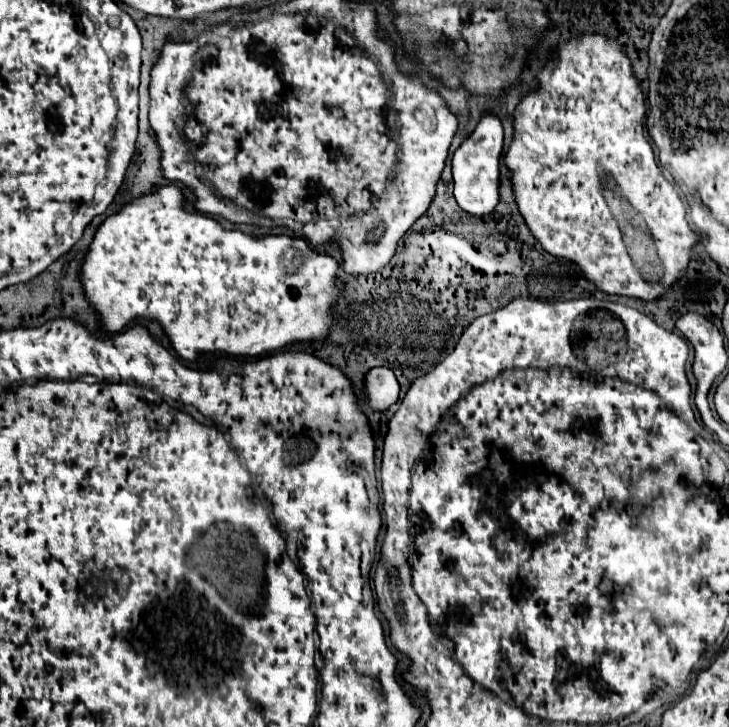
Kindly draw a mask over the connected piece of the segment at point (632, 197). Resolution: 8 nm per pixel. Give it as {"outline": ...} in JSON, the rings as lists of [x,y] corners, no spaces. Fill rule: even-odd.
{"outline":[[[589,33],[589,35],[581,35],[581,37],[573,37],[569,41],[559,43],[557,47],[557,55],[559,55],[559,63],[553,65],[553,69],[549,67],[547,71],[539,71],[537,73],[537,89],[529,91],[517,105],[515,113],[513,113],[513,141],[509,145],[509,151],[505,153],[505,167],[509,169],[509,179],[511,179],[511,187],[513,187],[513,195],[515,195],[515,203],[519,207],[519,213],[525,221],[525,225],[529,227],[531,235],[541,243],[541,247],[551,253],[557,259],[569,261],[573,263],[581,277],[591,281],[597,289],[601,289],[607,295],[625,295],[625,297],[633,297],[633,299],[641,299],[641,301],[657,301],[661,299],[671,287],[679,285],[681,279],[687,273],[689,267],[689,257],[693,247],[699,243],[699,235],[695,231],[691,231],[691,227],[687,225],[685,219],[685,207],[677,195],[677,191],[673,189],[673,185],[665,179],[661,167],[655,161],[655,153],[651,143],[645,139],[645,95],[643,89],[639,85],[639,79],[633,75],[633,67],[631,67],[631,59],[627,57],[627,53],[623,51],[623,47],[605,35],[599,33]],[[635,251],[653,251],[653,255],[637,255],[637,263],[635,263]],[[653,285],[661,285],[661,289],[653,289]]]}

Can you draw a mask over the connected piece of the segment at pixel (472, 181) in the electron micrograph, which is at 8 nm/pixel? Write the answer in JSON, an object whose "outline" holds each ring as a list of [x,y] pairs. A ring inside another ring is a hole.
{"outline":[[[483,113],[471,137],[453,155],[455,199],[461,209],[471,215],[487,215],[499,201],[499,161],[503,151],[503,127],[497,115]]]}

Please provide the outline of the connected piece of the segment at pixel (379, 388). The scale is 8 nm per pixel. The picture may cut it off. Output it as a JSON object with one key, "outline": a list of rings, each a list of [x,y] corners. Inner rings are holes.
{"outline":[[[387,367],[371,369],[371,373],[367,373],[365,385],[369,395],[369,405],[375,411],[385,411],[399,399],[399,383],[395,379],[395,373]]]}

